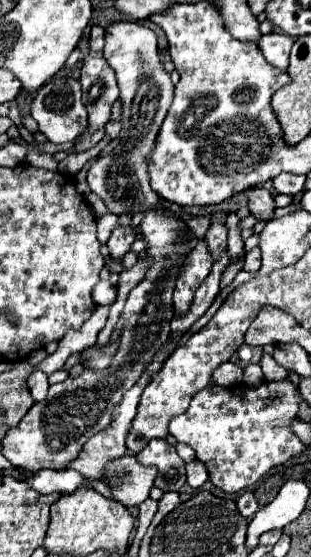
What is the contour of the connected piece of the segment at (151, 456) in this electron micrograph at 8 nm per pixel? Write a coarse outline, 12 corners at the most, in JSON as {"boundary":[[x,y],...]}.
{"boundary":[[166,439],[150,441],[136,459],[158,467],[162,491],[186,483],[184,461]]}

